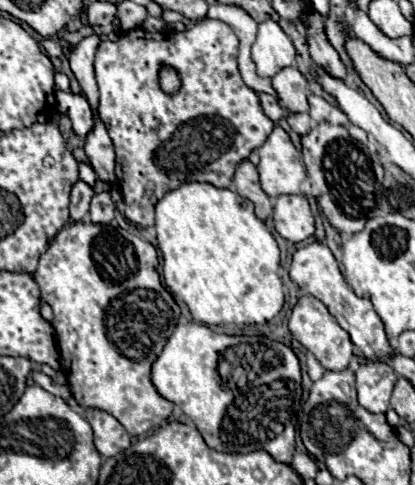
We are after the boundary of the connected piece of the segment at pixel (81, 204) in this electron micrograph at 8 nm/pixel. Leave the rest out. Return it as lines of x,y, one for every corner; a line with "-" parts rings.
78,180
72,186
72,192
70,192
70,218
72,220
84,220
86,218
92,196
94,196
94,190
86,182

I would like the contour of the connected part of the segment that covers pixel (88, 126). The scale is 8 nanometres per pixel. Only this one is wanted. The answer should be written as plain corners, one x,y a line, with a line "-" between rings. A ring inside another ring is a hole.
56,92
56,108
60,114
70,118
72,130
78,136
84,138
92,130
92,110
86,96
72,92

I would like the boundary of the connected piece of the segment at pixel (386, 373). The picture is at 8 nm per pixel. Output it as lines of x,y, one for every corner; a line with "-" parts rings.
364,362
354,372
358,400
368,412
386,412
392,396
392,384
396,384
396,372
384,362

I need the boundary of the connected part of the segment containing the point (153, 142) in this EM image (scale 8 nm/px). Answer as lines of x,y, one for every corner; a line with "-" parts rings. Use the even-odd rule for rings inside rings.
208,18
184,32
144,32
144,28
134,28
120,34
116,42
100,42
94,60
100,90
98,114
114,142
116,180
126,204
124,214
132,224
142,228
154,226
156,202
170,190
176,190
178,184
208,182
216,188
228,188
236,164
246,160
254,148
260,148
268,132
272,132
274,122
262,112
258,94
242,82
236,56
238,40
232,28
-
160,66
178,70
182,78
178,94
168,96
162,92
158,84

